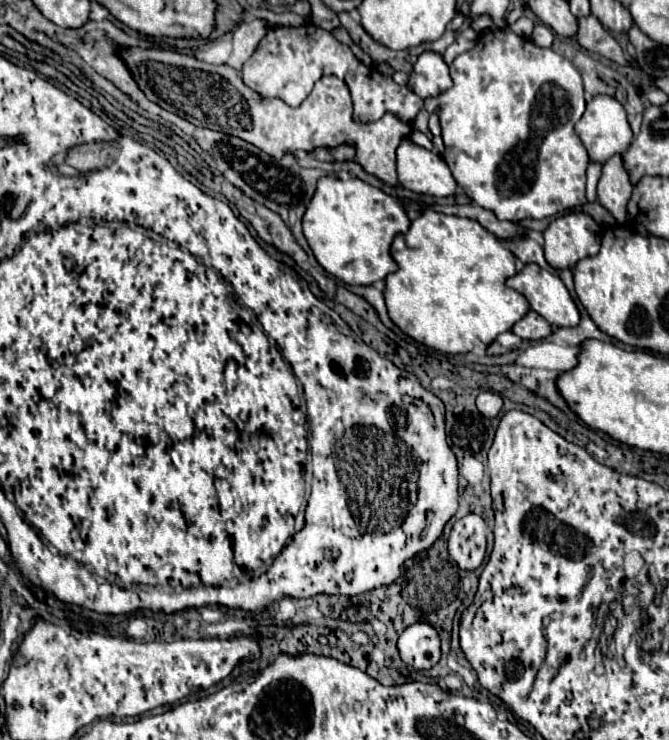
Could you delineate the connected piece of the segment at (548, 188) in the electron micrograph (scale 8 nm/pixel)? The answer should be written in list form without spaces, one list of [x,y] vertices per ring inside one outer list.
[[[495,30],[495,32],[481,34],[477,44],[471,50],[467,50],[455,58],[455,62],[451,64],[451,78],[453,78],[453,86],[449,90],[441,92],[437,97],[425,99],[424,108],[429,113],[438,112],[441,130],[443,130],[443,142],[445,142],[443,160],[451,168],[451,174],[457,180],[457,184],[465,190],[465,194],[475,204],[479,204],[485,210],[491,210],[499,220],[509,220],[509,222],[517,224],[525,218],[537,218],[537,220],[549,218],[559,212],[583,206],[587,202],[587,198],[585,198],[585,170],[589,166],[589,154],[587,154],[583,142],[579,140],[579,136],[575,134],[575,110],[581,110],[581,106],[577,106],[579,104],[577,96],[583,94],[583,82],[581,82],[581,74],[575,70],[575,66],[565,56],[553,52],[551,48],[539,48],[529,38],[517,36],[515,32]]]

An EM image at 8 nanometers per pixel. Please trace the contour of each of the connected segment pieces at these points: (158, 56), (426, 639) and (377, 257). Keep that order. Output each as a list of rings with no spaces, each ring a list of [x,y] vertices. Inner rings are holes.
[[[127,48],[123,50],[123,58],[131,68],[135,82],[151,102],[159,102],[161,108],[175,112],[197,126],[247,140],[277,160],[285,154],[295,154],[297,150],[313,152],[317,148],[337,148],[341,144],[351,144],[355,148],[355,160],[367,174],[389,186],[399,184],[395,152],[399,144],[413,134],[413,126],[393,114],[385,114],[377,122],[355,122],[349,90],[345,82],[335,76],[323,76],[305,102],[297,108],[291,108],[283,100],[261,98],[243,84],[237,70],[225,64],[213,66],[181,52],[149,48]]]
[[[427,622],[407,626],[399,635],[397,649],[403,662],[417,670],[429,670],[441,658],[437,630]]]
[[[335,176],[319,178],[317,192],[303,216],[303,234],[317,262],[335,278],[351,286],[367,286],[397,272],[391,258],[391,242],[399,232],[407,232],[411,220],[401,204],[383,190],[365,184],[359,178],[343,182]]]

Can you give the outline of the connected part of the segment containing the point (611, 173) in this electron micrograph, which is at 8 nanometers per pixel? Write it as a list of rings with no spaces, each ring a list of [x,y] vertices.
[[[615,154],[603,164],[603,174],[597,186],[597,200],[617,218],[619,224],[625,224],[625,206],[631,198],[631,178],[623,164],[623,156]]]

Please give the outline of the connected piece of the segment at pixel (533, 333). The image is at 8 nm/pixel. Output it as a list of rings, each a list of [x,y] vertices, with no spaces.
[[[529,312],[523,320],[519,320],[515,326],[513,326],[513,332],[523,338],[523,340],[545,340],[549,334],[551,334],[551,324],[541,318],[537,312]]]

